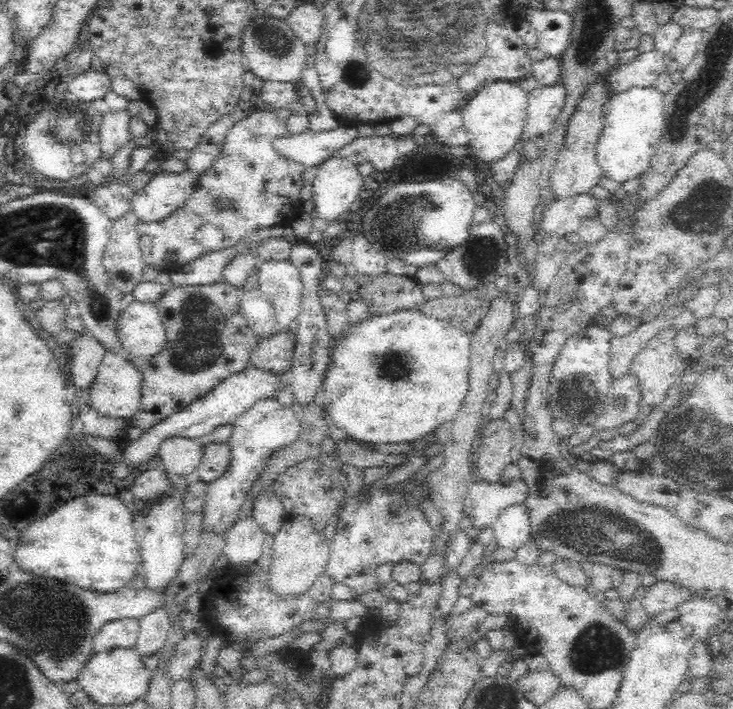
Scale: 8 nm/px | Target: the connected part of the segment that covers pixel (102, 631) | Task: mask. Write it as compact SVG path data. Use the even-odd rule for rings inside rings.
M122 617L109 620L94 633L92 644L96 653L107 651L110 647L134 647L139 635L139 619Z

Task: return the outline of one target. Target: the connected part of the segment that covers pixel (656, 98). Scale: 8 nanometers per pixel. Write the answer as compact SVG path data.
M654 86L633 87L621 93L613 92L604 106L603 127L598 146L598 164L603 174L617 182L639 177L651 163L662 140L665 118L665 94Z

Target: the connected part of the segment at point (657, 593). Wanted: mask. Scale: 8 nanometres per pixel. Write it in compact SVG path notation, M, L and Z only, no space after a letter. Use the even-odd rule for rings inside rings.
M660 580L644 589L640 604L650 616L676 608L691 598L693 593L684 586L668 580Z

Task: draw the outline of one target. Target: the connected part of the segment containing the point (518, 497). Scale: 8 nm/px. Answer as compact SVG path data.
M522 478L516 480L512 487L474 482L463 502L463 513L472 520L470 526L475 529L490 528L507 506L524 503L528 494L527 483Z

